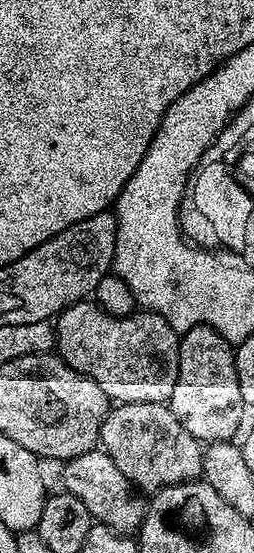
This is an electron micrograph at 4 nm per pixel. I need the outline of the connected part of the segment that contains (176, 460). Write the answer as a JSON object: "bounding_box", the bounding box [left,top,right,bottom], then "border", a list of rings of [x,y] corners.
{"bounding_box":[99,402,205,494],"border":[[[131,402],[110,407],[101,427],[99,444],[134,488],[149,494],[167,486],[186,484],[203,473],[205,448],[183,430],[168,403]]]}

